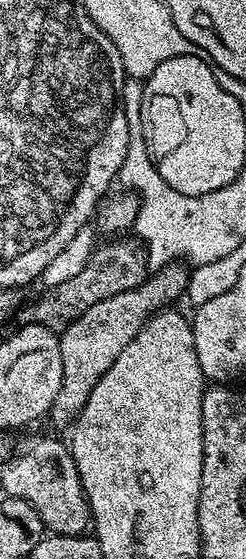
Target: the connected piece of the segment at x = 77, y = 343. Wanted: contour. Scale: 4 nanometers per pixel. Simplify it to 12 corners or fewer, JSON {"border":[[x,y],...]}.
{"border":[[182,264],[93,303],[61,334],[49,422],[70,430],[93,387],[160,309]]}

